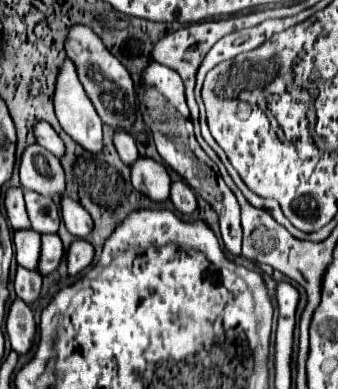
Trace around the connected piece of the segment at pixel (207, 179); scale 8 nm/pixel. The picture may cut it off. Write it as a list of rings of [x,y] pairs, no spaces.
[[[151,61],[149,69],[143,71],[143,87],[139,89],[139,113],[143,117],[143,123],[149,127],[153,139],[155,139],[155,147],[159,151],[159,155],[163,157],[163,161],[177,171],[187,185],[201,195],[219,215],[219,225],[221,225],[221,237],[223,243],[227,247],[227,251],[231,251],[233,255],[241,255],[241,223],[239,223],[239,203],[235,199],[235,195],[231,193],[231,189],[225,185],[225,181],[219,175],[219,169],[211,163],[209,155],[201,149],[201,145],[195,139],[193,133],[193,123],[189,119],[189,109],[185,103],[185,93],[183,93],[183,81],[181,77],[157,63]]]

